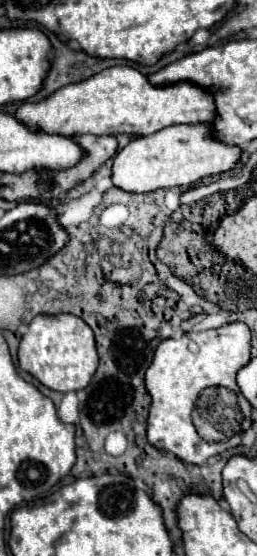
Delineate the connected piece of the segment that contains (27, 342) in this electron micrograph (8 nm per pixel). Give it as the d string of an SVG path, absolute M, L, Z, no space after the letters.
M70 313L36 315L28 325L28 333L20 341L18 363L20 369L28 371L54 391L80 391L90 383L98 367L94 331L80 317Z

